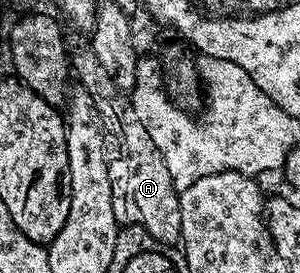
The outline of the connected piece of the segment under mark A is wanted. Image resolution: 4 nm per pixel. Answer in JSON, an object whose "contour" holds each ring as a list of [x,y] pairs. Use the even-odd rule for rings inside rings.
{"contour":[[[84,50],[84,52],[73,53],[72,68],[76,76],[78,72],[79,78],[82,79],[81,87],[94,101],[94,106],[102,121],[106,137],[106,160],[110,163],[108,178],[112,186],[114,217],[118,219],[119,225],[135,224],[148,230],[148,234],[152,234],[152,238],[171,246],[177,245],[182,239],[180,202],[178,201],[180,192],[174,187],[172,174],[168,174],[168,166],[164,166],[164,158],[160,158],[160,150],[156,150],[156,142],[152,142],[152,138],[148,138],[148,130],[144,130],[144,122],[140,122],[133,103],[128,99],[127,93],[117,88],[116,82],[108,76],[108,72],[104,70],[104,66],[92,51]]]}

